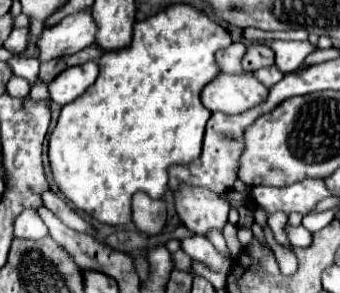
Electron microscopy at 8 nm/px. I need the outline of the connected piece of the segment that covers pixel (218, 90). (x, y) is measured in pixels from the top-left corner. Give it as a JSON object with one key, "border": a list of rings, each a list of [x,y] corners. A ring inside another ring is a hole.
{"border":[[[221,73],[217,79],[205,85],[201,101],[209,111],[237,115],[263,103],[267,95],[269,89],[263,83],[259,83],[253,77],[253,73],[241,73],[241,75]]]}

